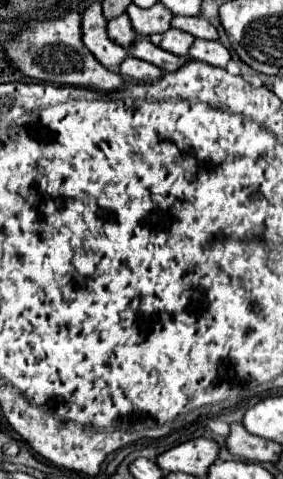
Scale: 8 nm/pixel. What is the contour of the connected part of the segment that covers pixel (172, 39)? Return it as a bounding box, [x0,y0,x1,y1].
[151,27,195,55]

